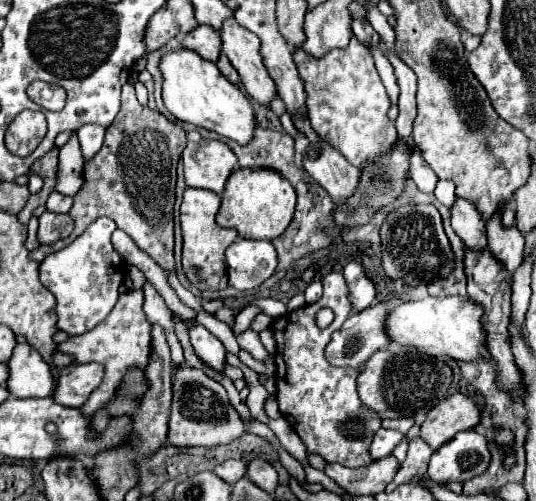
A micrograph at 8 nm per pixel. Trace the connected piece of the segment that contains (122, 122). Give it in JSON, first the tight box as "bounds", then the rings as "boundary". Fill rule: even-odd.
{"bounds":[30,84,186,272],"boundary":[[[132,84],[122,88],[122,110],[114,122],[106,128],[106,138],[100,152],[84,162],[84,186],[76,194],[70,216],[76,226],[74,232],[52,244],[40,246],[30,252],[32,260],[42,262],[48,254],[62,250],[76,240],[94,220],[108,216],[124,230],[140,250],[152,256],[164,270],[174,272],[174,188],[176,188],[176,166],[186,148],[186,132],[166,120],[160,112],[142,106],[136,100]],[[124,156],[124,170],[120,164]]]}

